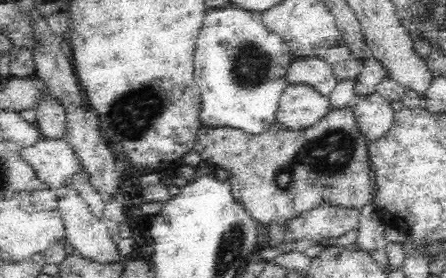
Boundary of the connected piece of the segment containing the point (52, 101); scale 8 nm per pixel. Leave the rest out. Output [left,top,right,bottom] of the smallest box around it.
[25,70,67,138]

